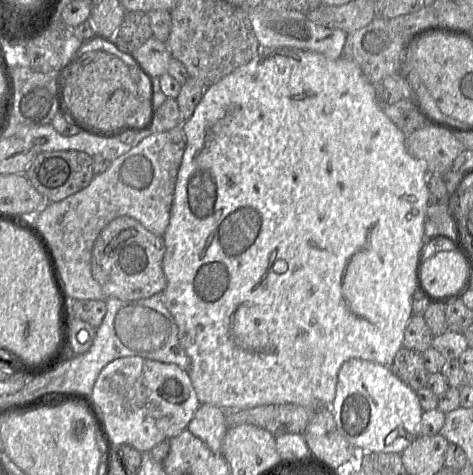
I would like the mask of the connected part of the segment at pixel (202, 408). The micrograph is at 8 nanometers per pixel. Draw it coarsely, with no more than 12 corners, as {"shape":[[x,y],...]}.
{"shape":[[201,404],[187,427],[222,454],[226,411]]}

